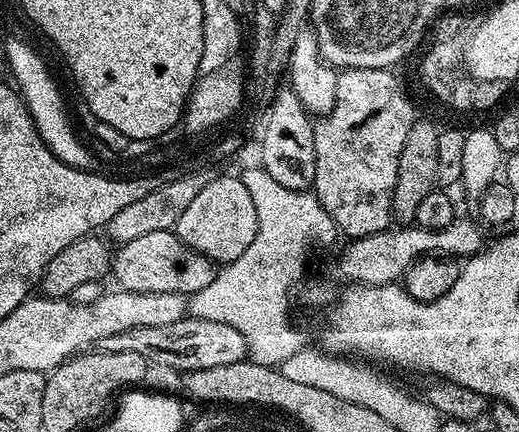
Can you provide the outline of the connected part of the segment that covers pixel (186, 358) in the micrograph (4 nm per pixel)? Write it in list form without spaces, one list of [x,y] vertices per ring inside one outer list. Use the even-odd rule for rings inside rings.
[[[194,317],[173,321],[173,325],[141,325],[137,329],[125,329],[125,333],[113,333],[113,337],[105,337],[101,347],[109,353],[141,353],[144,361],[169,365],[173,373],[214,369],[216,365],[233,365],[248,358],[245,337],[241,337],[233,325]]]

